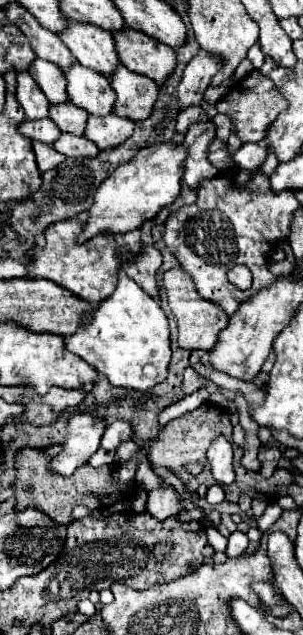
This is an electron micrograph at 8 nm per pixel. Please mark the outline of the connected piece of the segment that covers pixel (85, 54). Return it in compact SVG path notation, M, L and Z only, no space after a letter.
M68 21L66 29L62 29L58 37L70 49L70 53L76 57L78 63L102 75L110 75L114 67L120 63L114 51L112 33L100 29L98 25Z

